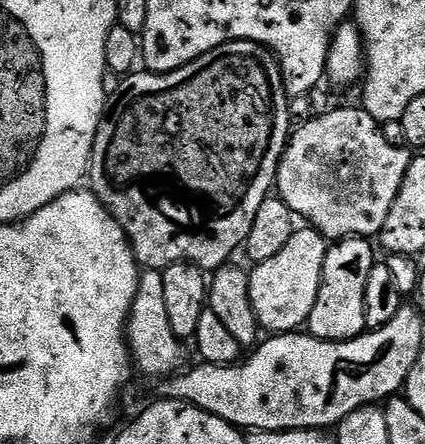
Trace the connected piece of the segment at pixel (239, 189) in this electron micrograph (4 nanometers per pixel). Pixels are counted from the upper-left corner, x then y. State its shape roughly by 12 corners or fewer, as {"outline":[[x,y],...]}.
{"outline":[[253,41],[133,71],[90,188],[145,270],[229,264],[288,146]]}

